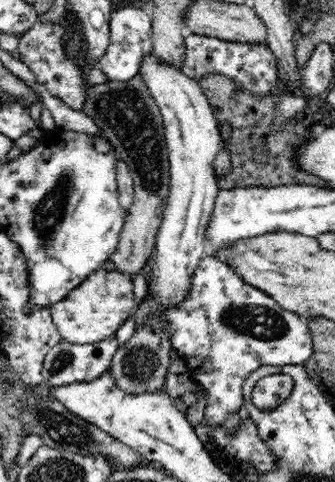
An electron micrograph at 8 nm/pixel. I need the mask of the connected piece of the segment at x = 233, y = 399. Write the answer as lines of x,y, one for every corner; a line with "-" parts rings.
214,255
200,259
195,274
192,275
189,299
176,309
166,311
166,319
170,321
172,347
187,365
186,374
207,395
203,422
213,429
215,426
223,426
232,413
237,413
240,407
244,407
243,383
252,371
262,366
302,364
313,352
311,328
305,319
284,310
264,291
240,278
231,264

